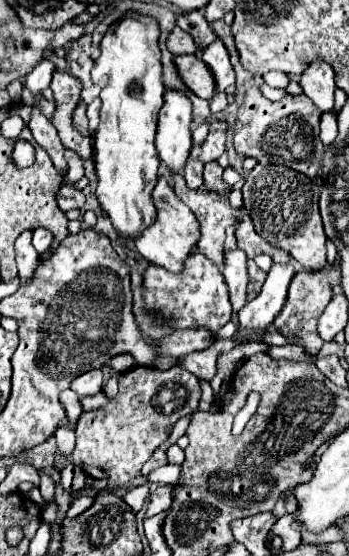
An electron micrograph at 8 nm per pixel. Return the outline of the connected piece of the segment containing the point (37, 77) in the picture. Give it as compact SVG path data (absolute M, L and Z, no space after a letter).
M49 59L39 61L39 65L35 65L35 69L27 75L27 87L33 93L41 93L41 89L49 87L53 71L55 71L55 63L53 61L49 61Z

